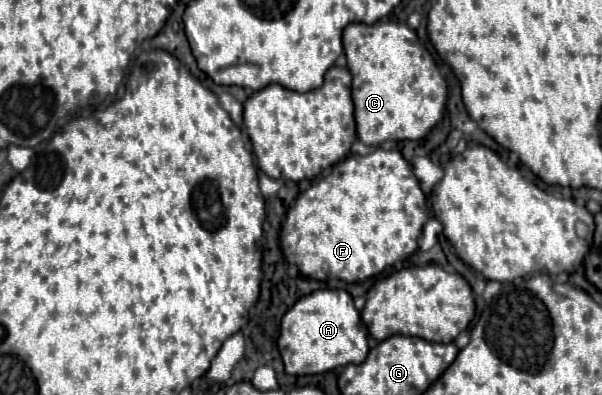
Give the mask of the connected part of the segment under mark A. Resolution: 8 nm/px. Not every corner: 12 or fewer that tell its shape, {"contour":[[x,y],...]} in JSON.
{"contour":[[344,289],[300,297],[282,317],[288,375],[326,373],[368,355]]}

